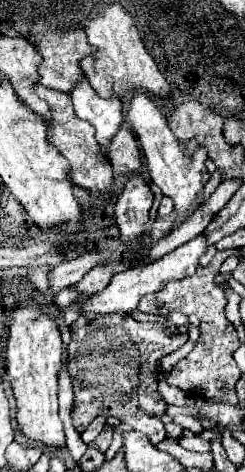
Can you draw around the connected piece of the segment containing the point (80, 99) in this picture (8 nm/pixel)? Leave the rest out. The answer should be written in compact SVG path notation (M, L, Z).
M84 79L74 87L70 97L74 103L76 115L88 121L96 129L98 143L102 145L102 149L108 149L114 135L120 131L122 123L126 121L122 103L116 99L98 97L98 93Z

